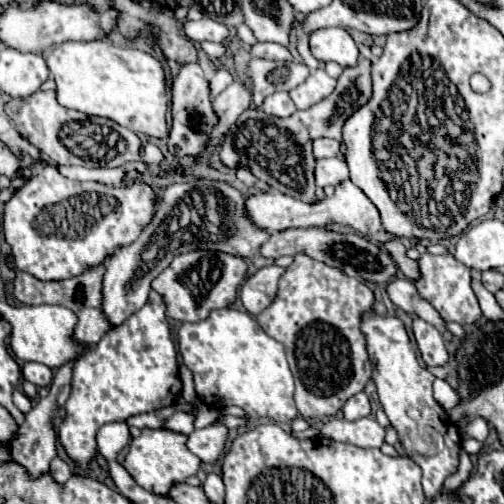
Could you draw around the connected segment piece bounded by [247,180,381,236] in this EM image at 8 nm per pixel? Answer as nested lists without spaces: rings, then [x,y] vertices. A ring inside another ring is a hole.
[[[351,180],[341,182],[335,188],[333,196],[311,202],[311,204],[301,202],[301,200],[297,200],[293,196],[281,194],[277,190],[261,192],[261,194],[255,194],[255,196],[247,198],[247,212],[249,212],[249,216],[255,220],[255,224],[259,228],[265,228],[269,232],[287,230],[287,228],[311,228],[311,226],[345,226],[345,228],[353,228],[357,234],[371,236],[371,234],[377,234],[381,230],[379,210],[363,194],[363,190],[357,188]]]

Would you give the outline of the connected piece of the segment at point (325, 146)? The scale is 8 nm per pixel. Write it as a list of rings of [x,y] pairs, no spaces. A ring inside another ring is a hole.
[[[317,138],[313,142],[313,154],[315,158],[331,158],[331,156],[339,156],[341,152],[341,142],[333,140],[333,138]]]

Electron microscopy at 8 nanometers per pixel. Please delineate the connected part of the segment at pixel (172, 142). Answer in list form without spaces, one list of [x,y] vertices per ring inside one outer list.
[[[185,64],[181,72],[173,78],[173,126],[167,138],[167,150],[173,156],[193,156],[201,152],[205,140],[209,140],[209,132],[213,124],[217,124],[217,116],[213,116],[211,96],[209,96],[209,82],[205,80],[203,68],[199,64]]]

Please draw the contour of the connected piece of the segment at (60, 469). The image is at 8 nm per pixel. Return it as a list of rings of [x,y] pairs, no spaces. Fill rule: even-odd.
[[[53,458],[51,460],[51,470],[49,470],[49,474],[53,476],[53,480],[57,482],[57,484],[65,484],[69,478],[71,478],[71,468],[69,468],[69,464],[65,462],[65,460],[61,460],[61,458]]]

